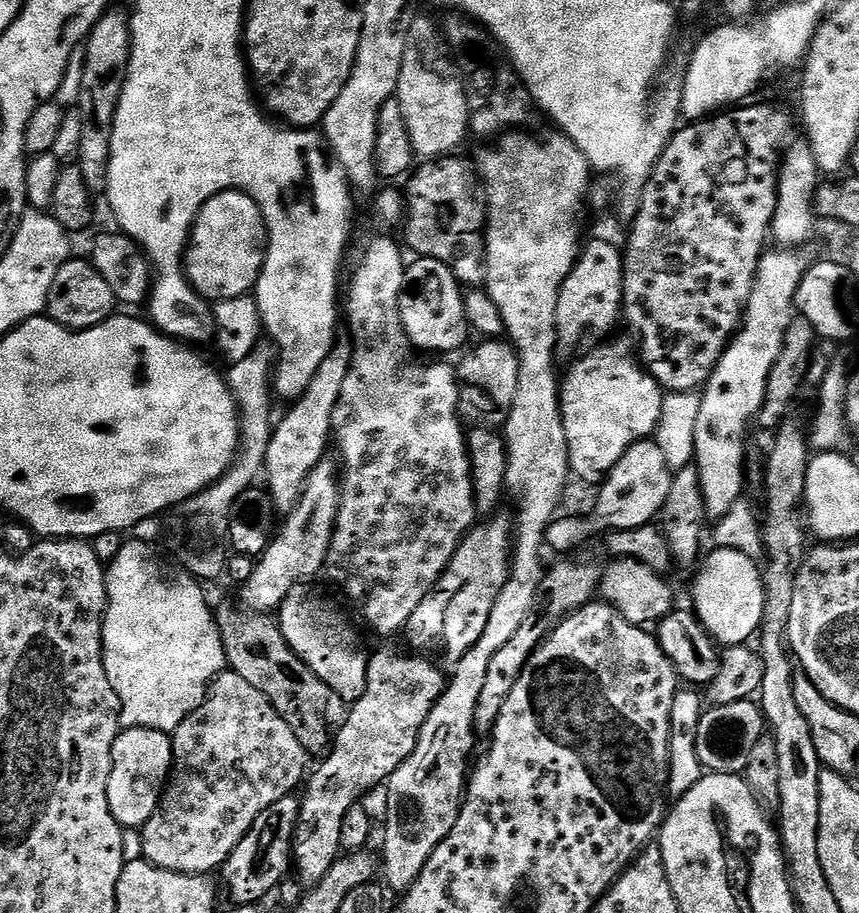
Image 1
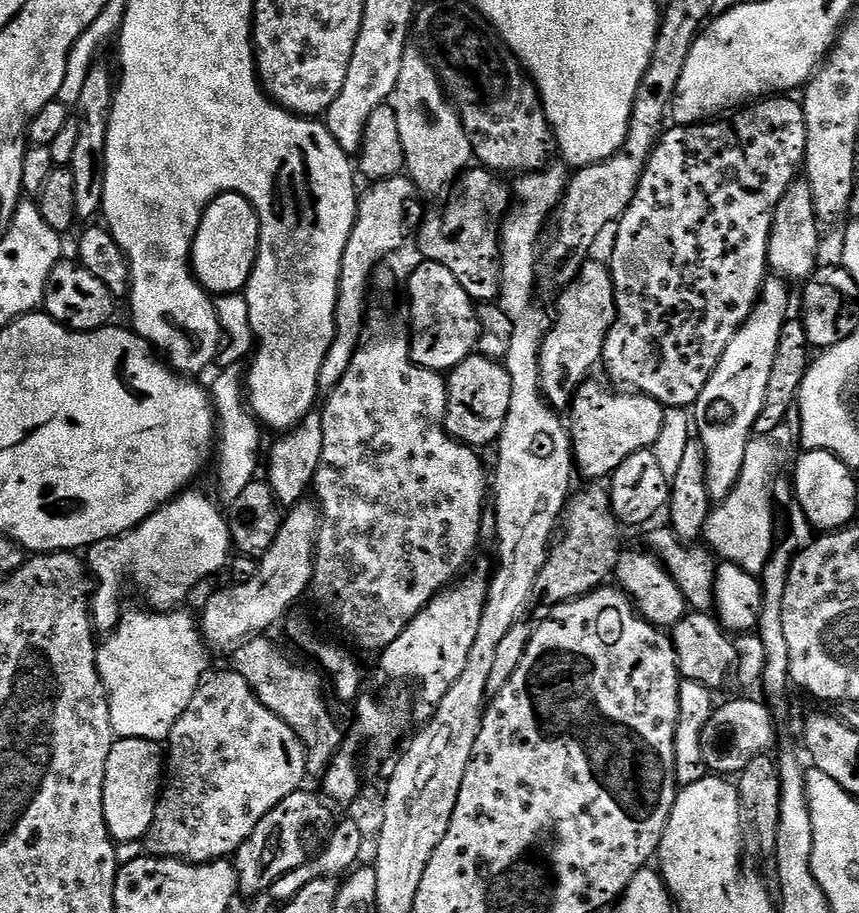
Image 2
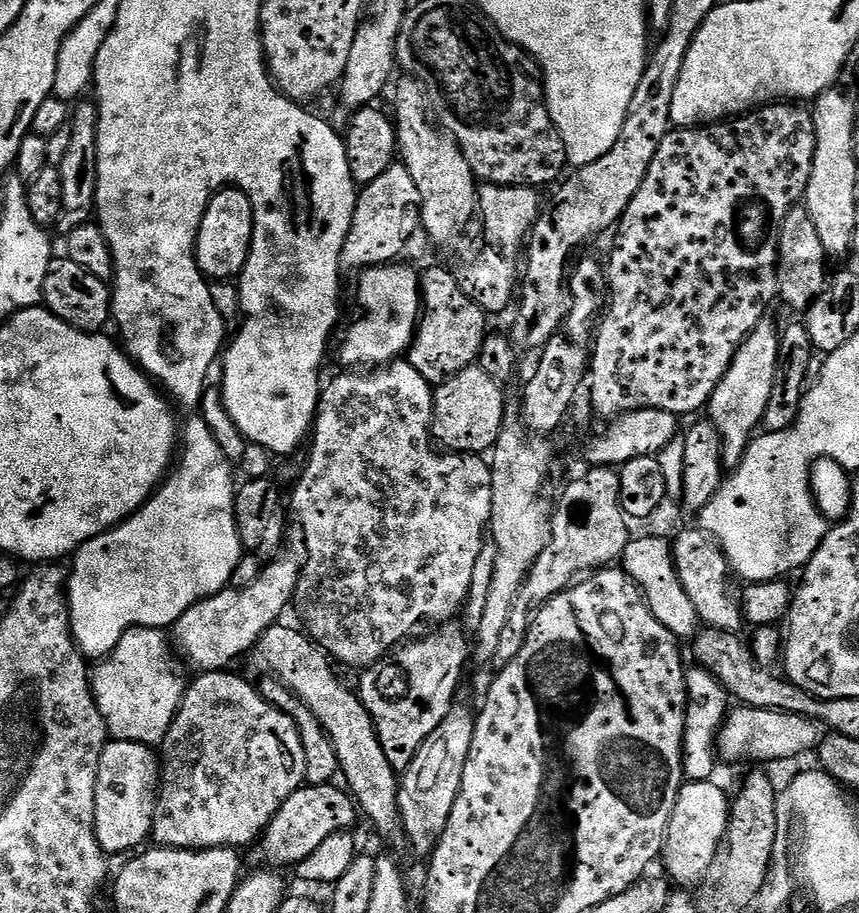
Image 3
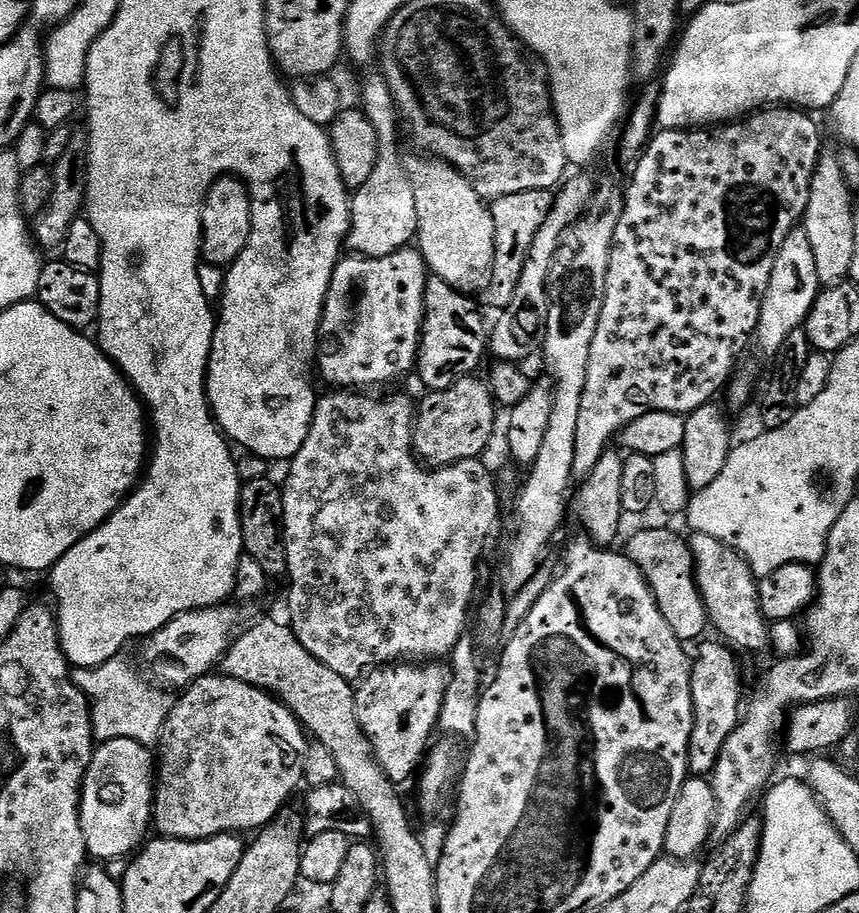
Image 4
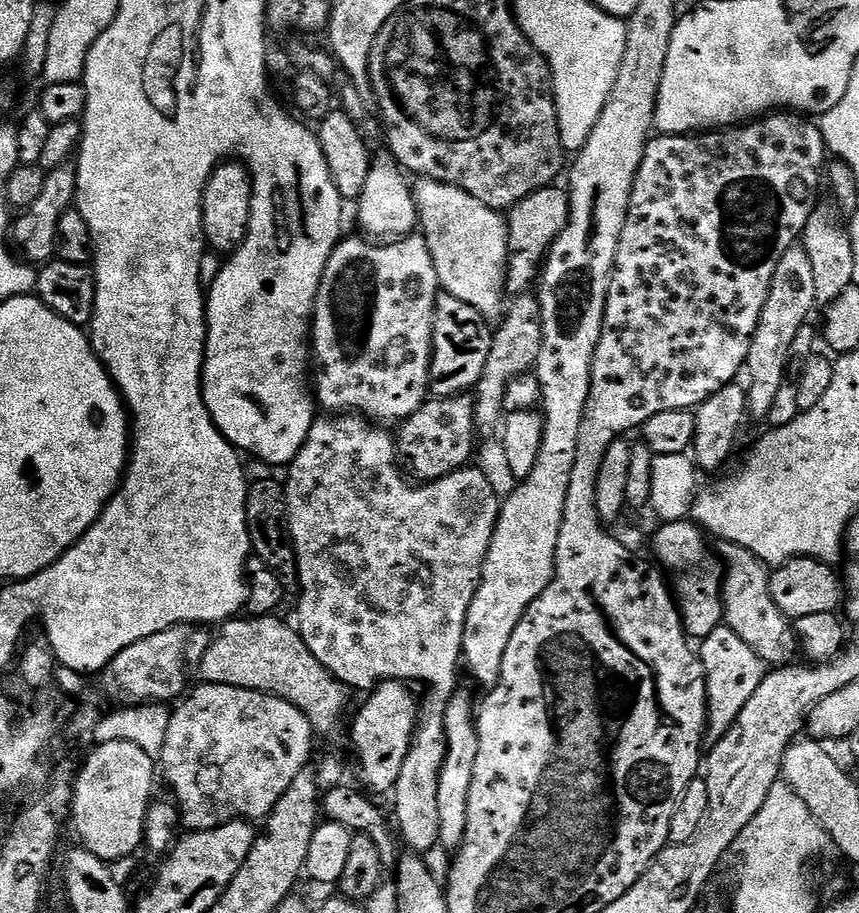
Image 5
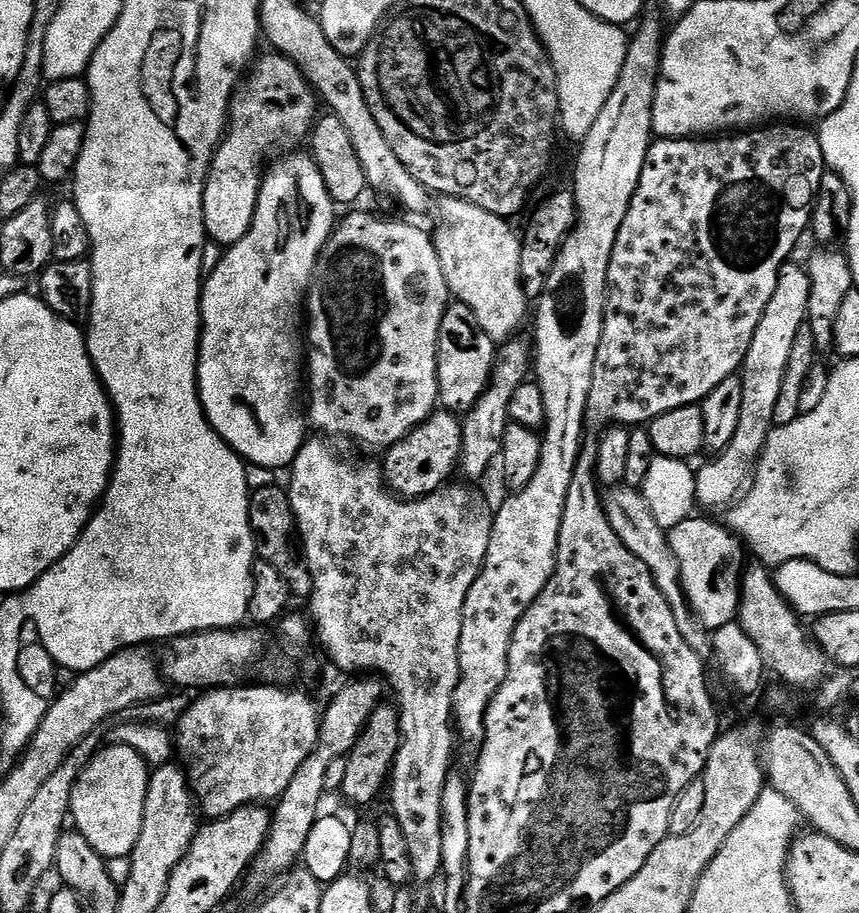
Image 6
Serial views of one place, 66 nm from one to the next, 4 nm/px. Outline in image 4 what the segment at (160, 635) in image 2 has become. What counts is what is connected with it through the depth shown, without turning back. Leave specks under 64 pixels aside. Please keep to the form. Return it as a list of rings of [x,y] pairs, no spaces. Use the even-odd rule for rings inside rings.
[[[124,659],[107,660],[97,668],[75,669],[76,684],[90,701],[93,737],[100,742],[130,738],[139,744],[159,745],[160,731],[170,707],[169,693],[163,687],[149,682],[143,675],[140,677],[135,666]]]

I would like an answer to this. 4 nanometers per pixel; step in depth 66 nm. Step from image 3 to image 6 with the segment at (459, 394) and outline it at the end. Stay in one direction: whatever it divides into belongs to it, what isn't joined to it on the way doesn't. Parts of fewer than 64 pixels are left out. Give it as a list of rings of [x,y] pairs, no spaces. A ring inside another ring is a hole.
[[[437,410],[383,453],[384,482],[395,495],[406,500],[420,500],[434,494],[453,479],[452,470],[457,469],[461,448],[461,417],[454,412]]]

